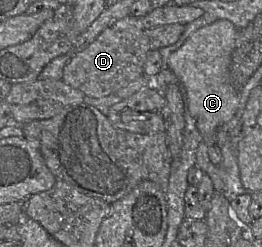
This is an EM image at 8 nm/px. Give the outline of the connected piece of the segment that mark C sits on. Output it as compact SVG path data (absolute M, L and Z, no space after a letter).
M221 19L204 26L190 35L185 43L168 58L167 66L175 74L186 92L187 106L202 141L208 148L208 156L214 165L219 165L222 155L216 143L216 132L231 120L240 101L238 91L231 79L231 57L235 48L238 29L233 23Z

